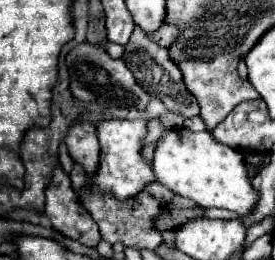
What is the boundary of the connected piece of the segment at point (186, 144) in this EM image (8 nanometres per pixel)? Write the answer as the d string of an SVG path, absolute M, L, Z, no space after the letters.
M189 129L167 131L155 149L153 171L161 185L173 189L181 197L193 199L197 205L205 209L221 207L235 211L239 217L247 217L251 215L255 203L259 201L259 193L253 189L251 179L247 175L243 153L215 141L207 131L201 133Z

